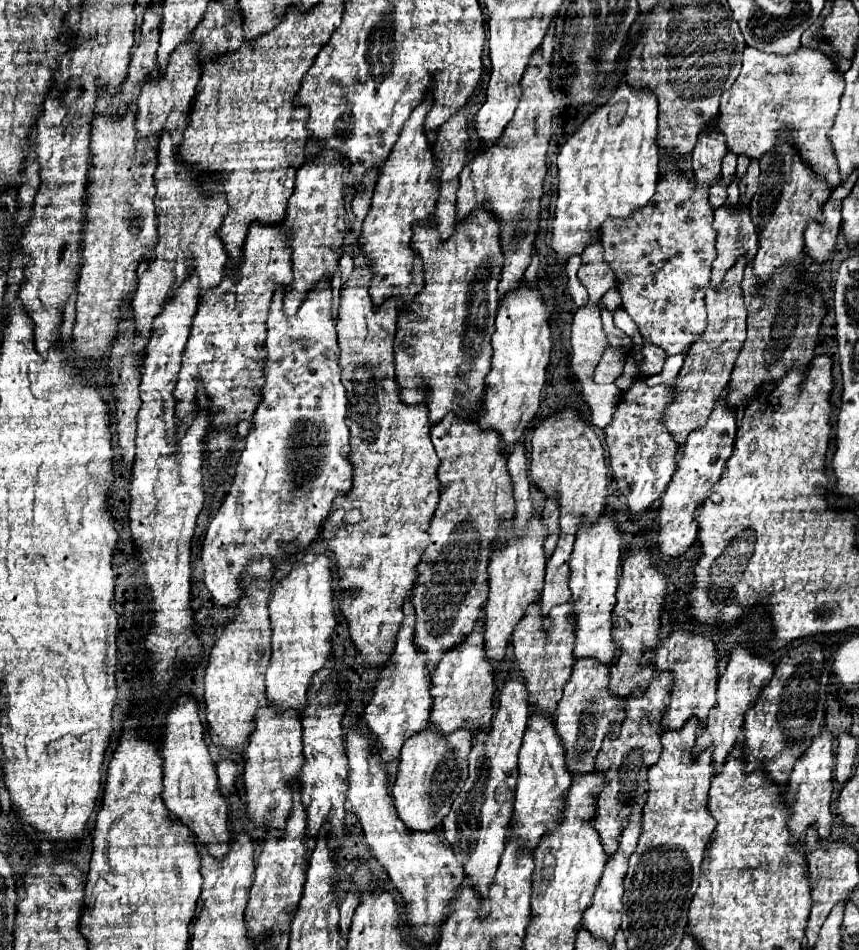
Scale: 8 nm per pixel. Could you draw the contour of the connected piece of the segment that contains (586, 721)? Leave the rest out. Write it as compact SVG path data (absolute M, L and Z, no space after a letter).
M584 659L576 661L572 669L572 677L564 687L564 697L558 703L558 717L556 717L556 731L564 745L566 753L566 769L572 775L584 775L594 769L594 759L602 747L606 737L616 739L620 725L626 717L624 713L624 699L612 697L608 689L610 671L606 665L598 661Z

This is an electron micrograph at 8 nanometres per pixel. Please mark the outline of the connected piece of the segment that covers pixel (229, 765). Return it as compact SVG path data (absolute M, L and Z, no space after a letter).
M222 761L218 767L218 785L224 797L228 797L228 793L234 789L234 781L236 781L236 765L232 761Z

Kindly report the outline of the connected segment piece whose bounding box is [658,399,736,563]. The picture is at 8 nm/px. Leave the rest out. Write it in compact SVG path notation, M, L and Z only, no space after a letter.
M722 399L716 403L708 423L702 429L696 429L688 435L680 461L676 463L676 471L672 475L672 481L668 483L668 489L664 491L664 499L658 511L658 549L660 559L664 563L676 561L696 541L698 537L696 511L700 509L712 485L720 479L722 469L734 449L734 437L736 437L736 411L730 409Z

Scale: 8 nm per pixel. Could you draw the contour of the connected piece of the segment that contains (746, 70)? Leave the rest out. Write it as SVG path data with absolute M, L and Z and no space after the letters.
M746 47L738 79L720 99L718 129L726 139L728 153L760 161L776 147L778 135L790 131L792 149L812 173L834 191L840 185L840 175L828 145L828 131L834 125L842 91L842 73L838 73L832 59L818 49L800 47L792 57L774 57Z

